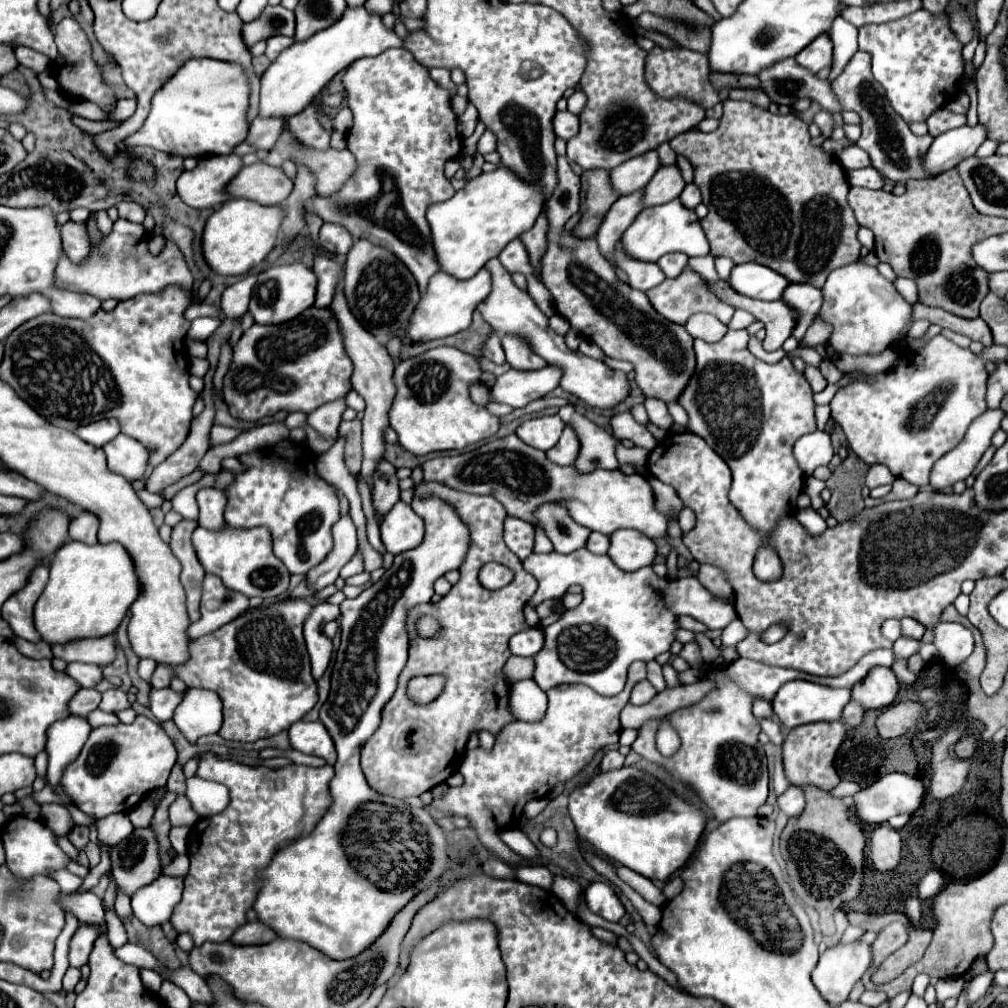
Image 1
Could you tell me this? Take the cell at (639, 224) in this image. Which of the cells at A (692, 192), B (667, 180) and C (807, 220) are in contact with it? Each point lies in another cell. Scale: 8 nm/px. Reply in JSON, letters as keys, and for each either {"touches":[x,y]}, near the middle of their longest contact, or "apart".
{"A":{"touches":[684,205]},"B":{"touches":[662,203]},"C":{"touches":[706,237]}}

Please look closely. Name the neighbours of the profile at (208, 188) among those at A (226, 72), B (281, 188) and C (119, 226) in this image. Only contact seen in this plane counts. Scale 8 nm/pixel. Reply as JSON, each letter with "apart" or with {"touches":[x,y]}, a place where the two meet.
{"A":{"touches":[215,154]},"B":{"touches":[228,182]},"C":"apart"}

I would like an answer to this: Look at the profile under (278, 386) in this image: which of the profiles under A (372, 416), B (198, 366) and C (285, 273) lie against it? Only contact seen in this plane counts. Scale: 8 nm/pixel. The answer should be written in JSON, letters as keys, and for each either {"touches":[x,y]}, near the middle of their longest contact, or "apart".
{"A":{"touches":[343,346]},"B":"apart","C":{"touches":[283,322]}}

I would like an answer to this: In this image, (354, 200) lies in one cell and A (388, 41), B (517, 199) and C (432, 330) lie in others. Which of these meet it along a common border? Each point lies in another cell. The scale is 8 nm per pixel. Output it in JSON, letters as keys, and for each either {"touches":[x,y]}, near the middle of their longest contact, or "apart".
{"A":{"touches":[374,56]},"B":{"touches":[430,229]},"C":{"touches":[428,281]}}

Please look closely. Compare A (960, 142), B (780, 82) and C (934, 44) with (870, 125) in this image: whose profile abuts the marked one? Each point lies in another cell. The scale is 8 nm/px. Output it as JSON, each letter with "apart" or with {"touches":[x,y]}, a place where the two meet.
{"A":{"touches":[923,156]},"B":{"touches":[836,97]},"C":{"touches":[882,86]}}

